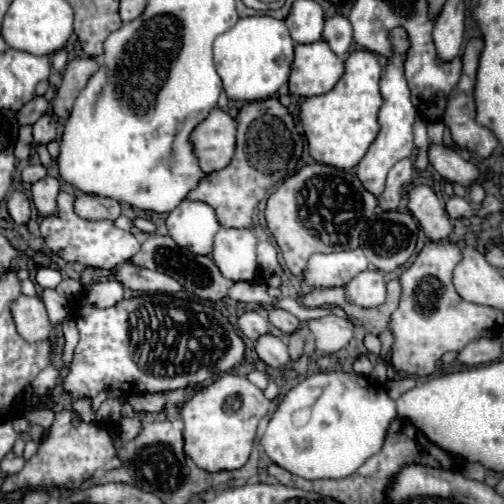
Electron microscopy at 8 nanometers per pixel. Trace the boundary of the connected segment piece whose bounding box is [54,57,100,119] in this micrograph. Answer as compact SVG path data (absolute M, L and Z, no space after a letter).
M82 57L82 59L74 59L66 65L62 83L56 91L56 99L54 99L54 113L62 119L68 119L72 105L78 97L78 93L86 87L88 79L98 71L98 63L92 57Z

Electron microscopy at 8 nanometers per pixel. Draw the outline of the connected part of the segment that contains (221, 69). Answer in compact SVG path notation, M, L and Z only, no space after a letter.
M266 15L244 17L214 41L216 71L228 99L232 101L258 101L276 95L276 91L288 83L292 59L294 41L286 29L286 23Z

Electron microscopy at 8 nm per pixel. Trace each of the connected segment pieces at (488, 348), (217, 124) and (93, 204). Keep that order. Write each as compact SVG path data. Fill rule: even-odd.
M482 337L478 341L468 343L460 353L458 353L458 361L472 367L472 365L482 365L482 363L490 363L496 361L502 355L502 347L500 347L500 339L492 337Z
M212 109L190 133L190 143L204 173L224 169L236 149L236 119L220 109Z
M80 195L76 199L76 213L84 219L116 219L120 215L120 203L116 199L108 197L98 197L98 195Z

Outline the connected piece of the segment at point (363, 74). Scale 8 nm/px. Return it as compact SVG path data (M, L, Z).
M352 51L344 61L344 73L332 91L310 97L300 107L300 123L308 141L308 153L316 163L324 163L336 169L350 171L368 151L380 125L376 123L376 111L380 109L380 75L382 67L378 57L370 51Z

